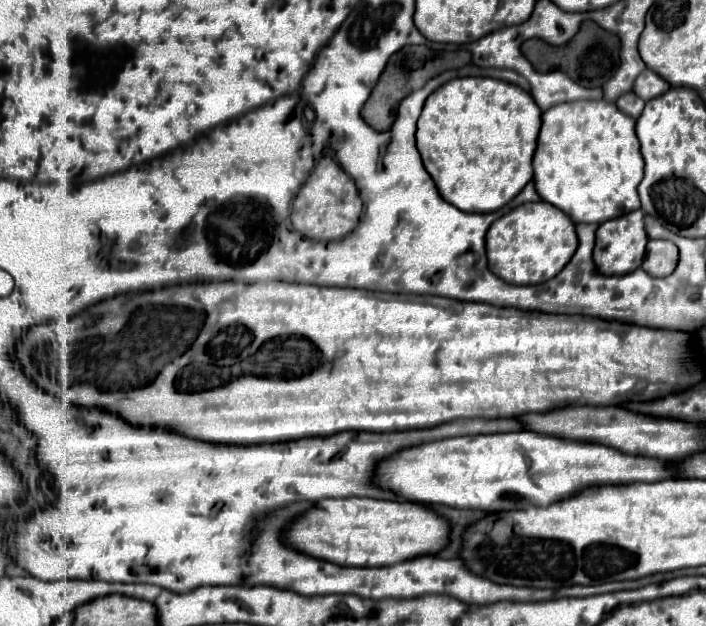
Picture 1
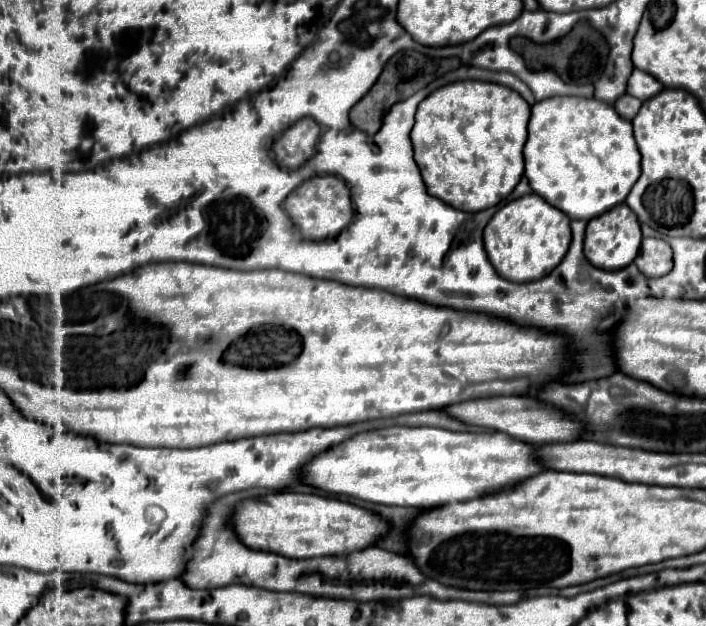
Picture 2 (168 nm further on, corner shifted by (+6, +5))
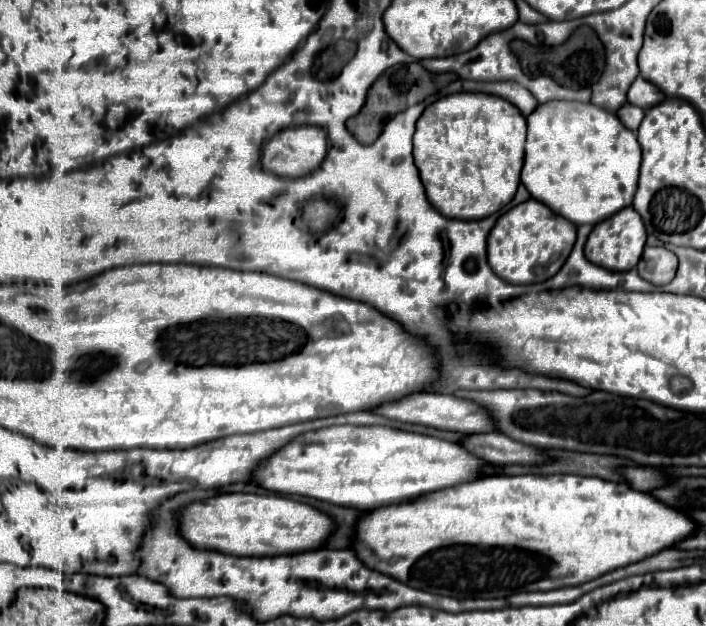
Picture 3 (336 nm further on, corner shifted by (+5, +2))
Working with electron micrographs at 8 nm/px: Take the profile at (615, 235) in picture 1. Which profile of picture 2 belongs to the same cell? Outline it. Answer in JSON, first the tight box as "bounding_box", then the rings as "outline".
{"bounding_box":[584,203,640,269],"outline":[[[620,203],[606,211],[604,215],[594,217],[586,225],[586,241],[584,241],[584,255],[590,259],[592,265],[600,269],[622,269],[634,261],[634,257],[640,251],[640,223],[636,219],[636,213],[626,205]]]}

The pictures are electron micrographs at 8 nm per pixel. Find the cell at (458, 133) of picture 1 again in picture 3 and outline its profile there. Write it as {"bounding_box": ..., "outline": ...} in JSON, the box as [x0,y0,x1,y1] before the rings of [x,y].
{"bounding_box":[413,92,525,220],"outline":[[[459,92],[425,108],[413,136],[413,158],[429,202],[447,218],[479,220],[511,202],[523,168],[525,116],[503,98]]]}

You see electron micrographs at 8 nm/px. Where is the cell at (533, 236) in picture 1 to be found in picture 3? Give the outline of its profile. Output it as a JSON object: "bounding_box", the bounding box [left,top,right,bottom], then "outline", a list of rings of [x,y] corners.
{"bounding_box":[487,198,577,284],"outline":[[[531,198],[507,214],[503,214],[487,240],[487,256],[493,272],[509,284],[535,284],[545,282],[559,272],[565,264],[573,244],[577,226],[561,218],[543,202]]]}

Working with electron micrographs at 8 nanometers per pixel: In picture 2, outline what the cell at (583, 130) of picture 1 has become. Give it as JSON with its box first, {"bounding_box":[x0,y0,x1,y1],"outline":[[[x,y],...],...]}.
{"bounding_box":[524,97,640,221],"outline":[[[552,97],[532,105],[524,161],[530,187],[570,219],[588,221],[612,209],[616,203],[622,203],[640,177],[640,153],[632,135],[632,123],[628,119],[620,119],[610,103],[586,97]]]}

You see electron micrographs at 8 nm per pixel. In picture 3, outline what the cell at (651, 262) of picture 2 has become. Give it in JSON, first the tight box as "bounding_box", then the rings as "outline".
{"bounding_box":[637,248,677,286],"outline":[[[645,248],[641,262],[637,264],[637,272],[643,280],[655,284],[655,286],[665,286],[675,278],[675,270],[677,270],[677,256],[663,248]]]}

